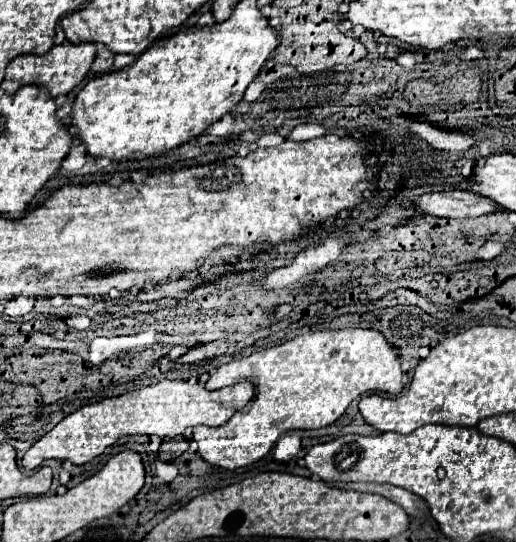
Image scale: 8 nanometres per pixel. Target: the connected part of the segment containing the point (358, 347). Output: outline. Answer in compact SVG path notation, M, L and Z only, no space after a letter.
M364 328L300 334L284 344L220 366L208 378L206 388L224 388L242 380L250 380L256 386L256 396L248 404L248 410L238 410L218 428L194 428L198 454L206 462L226 470L236 470L264 458L280 434L330 426L354 398L366 392L400 394L404 388L396 350L380 332Z

